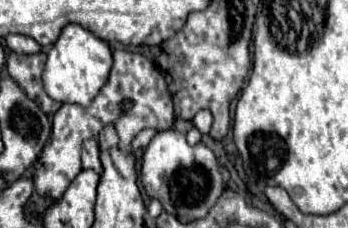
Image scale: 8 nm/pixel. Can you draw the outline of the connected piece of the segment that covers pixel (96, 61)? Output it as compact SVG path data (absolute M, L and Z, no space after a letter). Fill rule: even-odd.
M67 24L47 54L47 64L43 70L43 84L47 94L57 102L73 102L79 106L89 106L99 94L109 78L113 66L113 54L105 40L95 36L91 30L79 24Z

